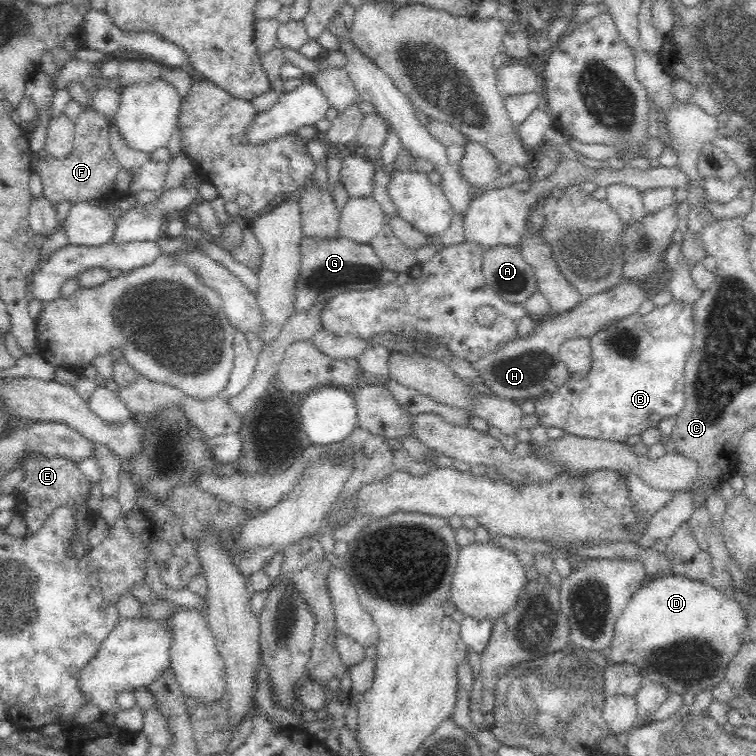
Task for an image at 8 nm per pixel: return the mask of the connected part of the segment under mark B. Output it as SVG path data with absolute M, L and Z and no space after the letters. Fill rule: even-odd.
M672 300L639 320L624 320L606 328L598 336L592 336L589 342L596 359L593 371L584 378L571 375L566 387L533 399L540 425L546 429L558 427L582 438L625 442L629 436L657 428L664 418L680 415L687 403L685 364L693 346L695 328L693 306Z

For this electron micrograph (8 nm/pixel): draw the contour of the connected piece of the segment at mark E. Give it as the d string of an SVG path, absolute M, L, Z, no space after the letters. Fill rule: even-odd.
M24 448L12 463L16 470L21 472L14 496L20 514L26 522L25 536L36 535L56 510L66 507L71 516L71 529L68 542L64 544L67 550L65 556L74 559L86 556L86 553L92 549L88 541L88 532L94 525L95 513L86 505L91 482L80 471L79 461L72 460L71 457L50 455L48 452L43 452L43 449Z

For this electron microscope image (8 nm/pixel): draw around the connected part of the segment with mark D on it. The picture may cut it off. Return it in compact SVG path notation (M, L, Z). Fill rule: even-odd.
M672 574L668 576L650 577L646 584L641 585L636 589L636 592L633 592L630 600L628 600L624 608L621 609L614 624L612 642L610 642L606 648L602 648L599 652L609 664L628 664L628 666L632 666L632 670L636 671L636 674L640 675L640 679L654 681L662 685L668 693L682 695L684 692L691 692L693 695L696 695L703 690L711 691L725 678L724 670L726 664L732 660L732 657L740 648L740 638L742 638L744 630L748 627L748 613L746 609L747 607L740 607L734 599L726 599L726 597L722 597L722 593L716 591L716 589L712 588L707 582L700 583L683 576Z

